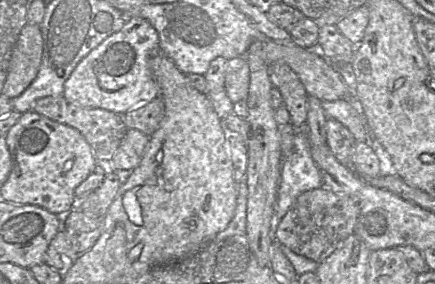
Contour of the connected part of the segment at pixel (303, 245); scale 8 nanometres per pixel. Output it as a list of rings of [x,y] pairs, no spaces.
[[[326,187],[312,189],[300,194],[278,221],[275,238],[294,253],[320,264],[354,233],[358,216],[359,205],[352,197],[336,194]]]

